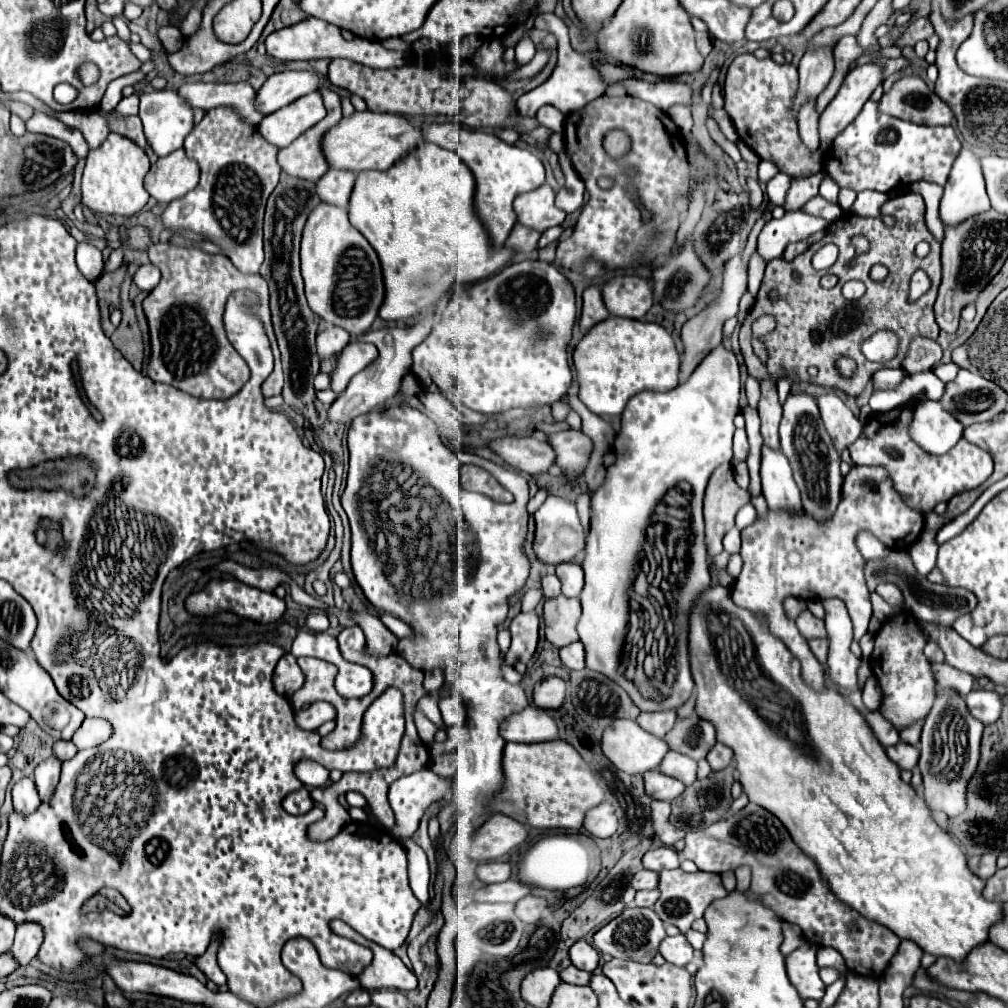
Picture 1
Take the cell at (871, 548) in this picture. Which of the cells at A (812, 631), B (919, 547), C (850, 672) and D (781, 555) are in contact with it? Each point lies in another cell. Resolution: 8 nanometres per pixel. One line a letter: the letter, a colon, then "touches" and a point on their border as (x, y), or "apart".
A: apart
B: apart
C: apart
D: touches (874, 536)

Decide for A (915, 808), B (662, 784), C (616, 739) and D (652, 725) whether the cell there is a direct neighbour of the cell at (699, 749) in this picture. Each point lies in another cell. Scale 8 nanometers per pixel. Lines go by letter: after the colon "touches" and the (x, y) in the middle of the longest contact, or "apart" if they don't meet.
A: touches (708, 722)
B: apart
C: touches (666, 744)
D: touches (671, 728)

